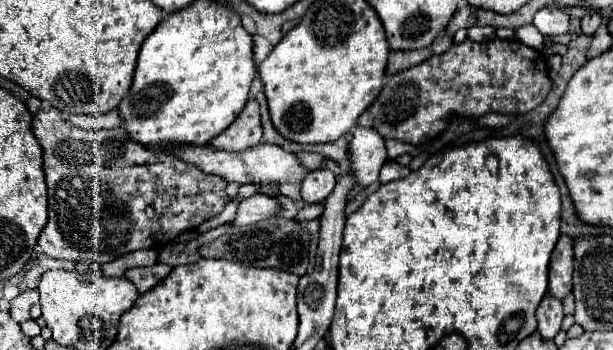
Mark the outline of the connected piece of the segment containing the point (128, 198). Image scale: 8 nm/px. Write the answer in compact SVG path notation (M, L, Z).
M50 108L34 114L32 130L44 150L44 174L48 184L48 224L38 238L38 248L50 258L82 264L106 264L134 250L158 248L164 240L172 240L178 234L194 230L202 222L218 216L230 202L230 196L226 194L228 182L212 174L204 174L196 166L182 162L160 148L134 142L128 138L124 128L74 128L56 108Z

